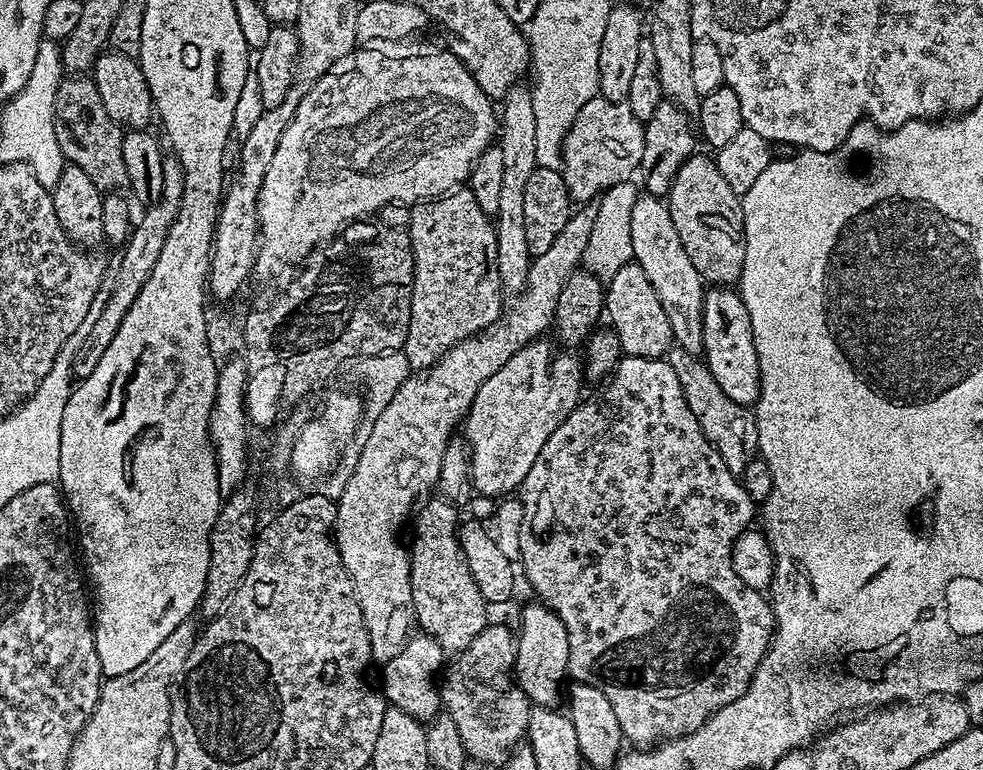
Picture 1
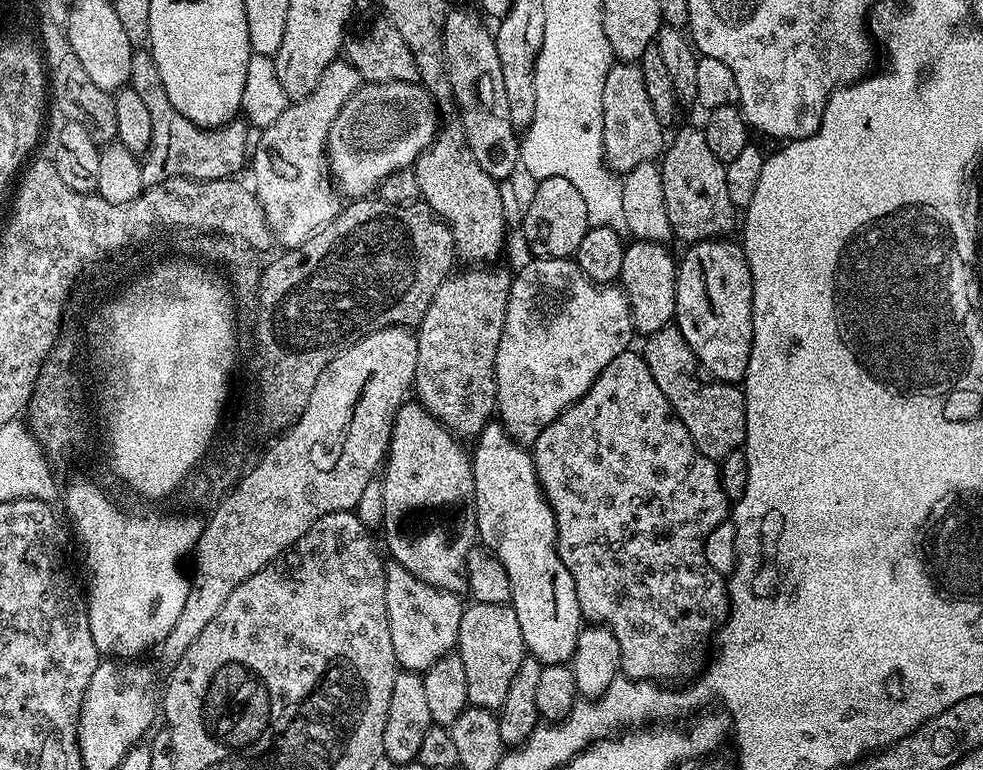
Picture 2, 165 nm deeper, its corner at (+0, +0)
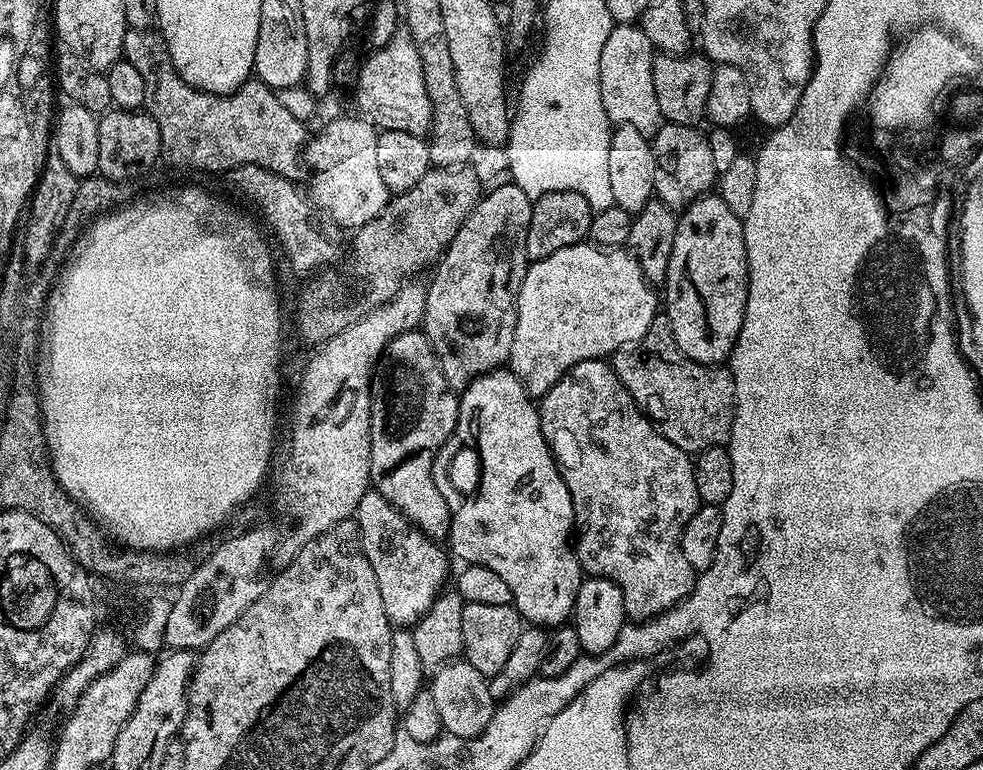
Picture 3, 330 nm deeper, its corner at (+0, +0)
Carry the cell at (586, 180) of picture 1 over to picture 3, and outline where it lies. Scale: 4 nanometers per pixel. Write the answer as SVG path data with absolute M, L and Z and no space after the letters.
M617 23L602 46L600 63L600 89L602 106L613 125L629 124L634 130L645 134L655 133L662 123L658 110L658 94L654 94L652 58L654 49L650 38L635 23Z

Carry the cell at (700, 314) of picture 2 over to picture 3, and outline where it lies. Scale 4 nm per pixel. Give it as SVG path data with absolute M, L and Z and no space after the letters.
M705 194L679 213L674 234L674 250L670 250L668 277L662 285L662 304L668 307L666 319L672 328L674 342L686 358L699 364L720 366L731 357L748 301L748 259L744 241L744 221L726 206L719 194Z

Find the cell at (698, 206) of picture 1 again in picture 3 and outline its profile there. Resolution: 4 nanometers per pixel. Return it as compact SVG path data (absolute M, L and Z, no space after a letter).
M661 123L651 137L650 143L654 154L655 199L661 200L670 210L683 210L693 204L697 198L713 191L718 174L710 158L708 137L696 126Z

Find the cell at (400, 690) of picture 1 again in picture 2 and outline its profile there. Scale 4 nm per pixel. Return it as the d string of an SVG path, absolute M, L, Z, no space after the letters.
M395 562L387 565L386 578L386 614L390 622L390 642L394 642L396 663L405 672L423 672L438 658L457 647L456 639L462 626L462 614L465 601L455 592L447 592L441 588L422 582L422 578L414 578L410 570Z

